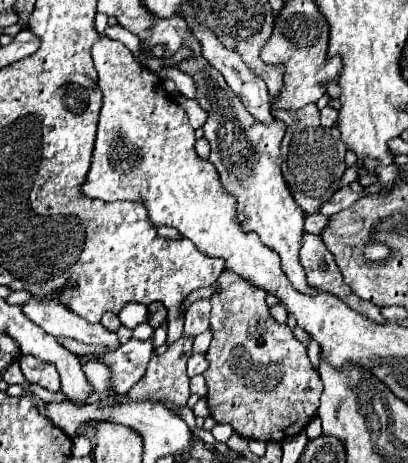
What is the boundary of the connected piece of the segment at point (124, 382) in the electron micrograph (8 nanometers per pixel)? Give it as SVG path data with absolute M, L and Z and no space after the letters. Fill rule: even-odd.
M152 337L146 341L130 339L116 351L102 355L102 361L112 369L112 387L120 395L124 395L144 375L154 349L152 341Z

